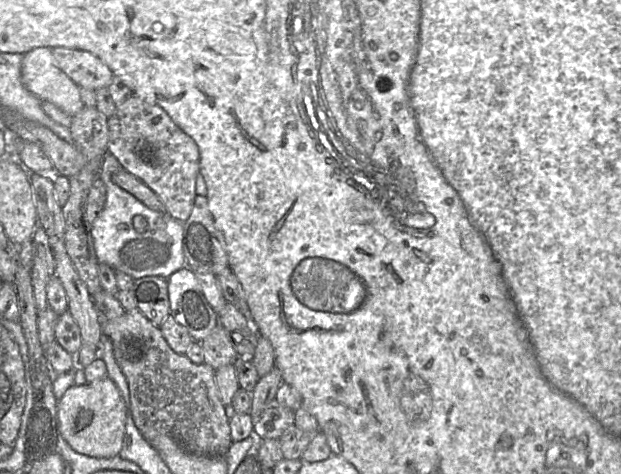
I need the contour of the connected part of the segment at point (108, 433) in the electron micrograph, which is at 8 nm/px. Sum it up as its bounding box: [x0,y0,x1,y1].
[58,378,127,458]

